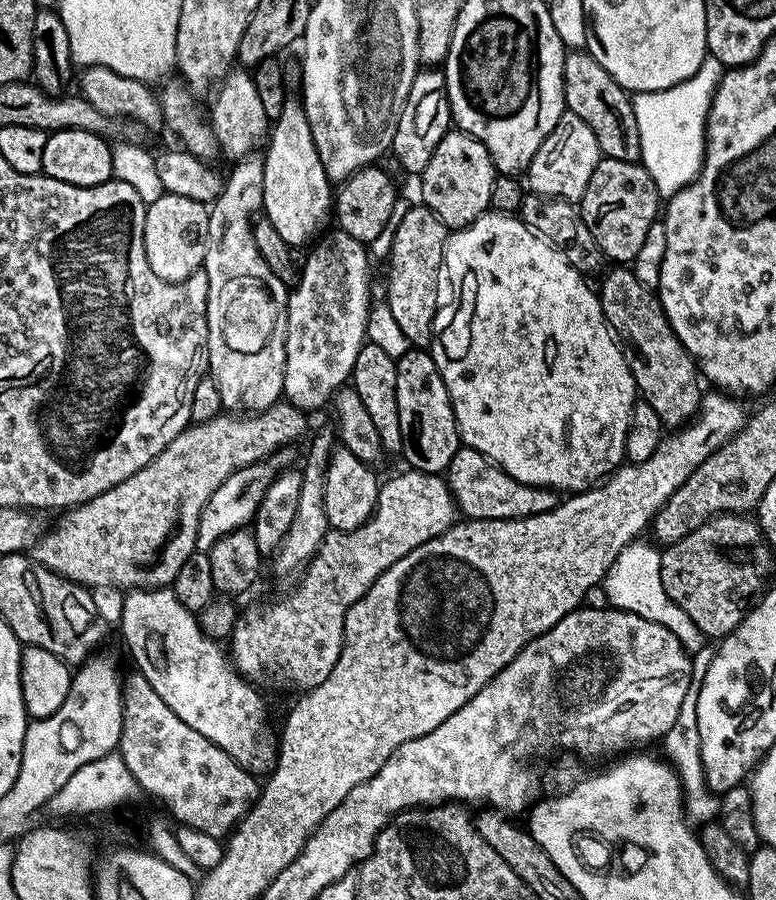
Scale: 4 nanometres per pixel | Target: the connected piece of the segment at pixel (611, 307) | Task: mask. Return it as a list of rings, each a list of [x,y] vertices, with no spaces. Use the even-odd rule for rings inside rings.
[[[631,267],[610,268],[603,273],[605,276],[600,288],[598,284],[604,321],[624,349],[624,357],[630,366],[636,391],[642,397],[643,403],[654,406],[665,429],[679,430],[700,411],[702,387],[700,388],[696,362],[686,350],[686,346],[682,346],[678,334],[674,334],[660,304],[659,295],[653,289],[642,286],[642,282],[638,282],[638,278],[632,273]]]

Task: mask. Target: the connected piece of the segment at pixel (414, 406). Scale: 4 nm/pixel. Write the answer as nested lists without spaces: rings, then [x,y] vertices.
[[[412,346],[396,361],[398,374],[398,426],[402,426],[400,452],[409,469],[418,472],[447,473],[450,458],[462,447],[452,400],[440,377],[431,351]]]

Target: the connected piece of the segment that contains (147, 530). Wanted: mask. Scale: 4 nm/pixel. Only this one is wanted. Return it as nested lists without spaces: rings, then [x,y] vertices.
[[[287,402],[271,404],[265,412],[251,414],[221,414],[201,424],[189,423],[188,427],[151,460],[138,474],[130,474],[126,482],[118,482],[98,498],[67,509],[53,532],[45,531],[34,545],[34,559],[59,576],[65,576],[89,590],[96,588],[166,588],[178,574],[182,562],[196,551],[198,522],[206,502],[238,470],[259,460],[266,460],[274,452],[287,449],[288,444],[300,440],[308,428],[305,409]]]

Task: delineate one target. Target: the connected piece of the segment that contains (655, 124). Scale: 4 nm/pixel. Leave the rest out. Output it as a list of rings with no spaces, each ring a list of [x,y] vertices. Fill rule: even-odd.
[[[709,54],[686,82],[657,92],[637,92],[631,97],[634,118],[638,122],[639,163],[644,165],[650,178],[654,178],[661,197],[670,197],[685,188],[704,165],[708,111],[725,71],[725,65]]]

